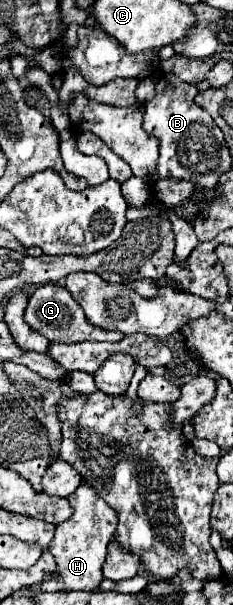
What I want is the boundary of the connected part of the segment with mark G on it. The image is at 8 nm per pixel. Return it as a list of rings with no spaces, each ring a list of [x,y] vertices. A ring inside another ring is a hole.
[[[46,283],[40,285],[28,299],[28,307],[24,311],[24,321],[36,329],[40,335],[44,335],[50,343],[80,343],[80,341],[98,341],[100,337],[112,337],[112,341],[122,339],[124,335],[120,333],[112,333],[112,331],[104,331],[104,329],[96,329],[94,325],[88,325],[84,311],[80,309],[80,305],[76,305],[76,301],[72,299],[72,295],[68,293],[66,287],[58,285],[58,283]]]

